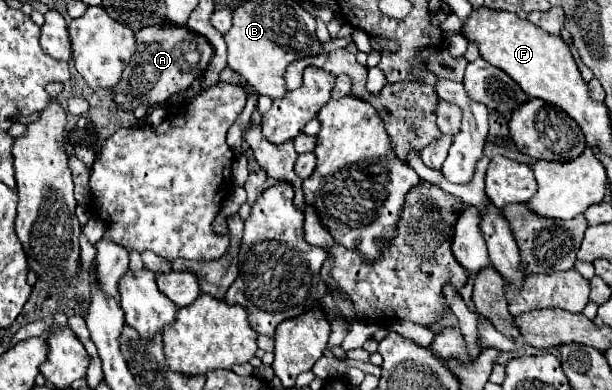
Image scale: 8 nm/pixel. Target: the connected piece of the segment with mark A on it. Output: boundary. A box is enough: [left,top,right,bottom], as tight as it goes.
[113,26,213,110]

